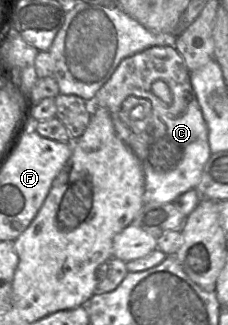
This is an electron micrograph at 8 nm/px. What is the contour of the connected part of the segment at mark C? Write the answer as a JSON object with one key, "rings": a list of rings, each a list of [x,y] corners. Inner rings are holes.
{"rings":[[[153,46],[123,59],[93,100],[86,101],[90,115],[95,114],[98,107],[109,110],[116,134],[141,162],[145,175],[144,204],[173,202],[186,191],[196,189],[212,153],[208,143],[208,127],[191,85],[190,71],[174,46]],[[157,80],[169,86],[171,104],[165,104],[153,94],[151,86]],[[129,96],[144,98],[151,103],[151,123],[140,133],[134,133],[119,118],[122,103]]]}

